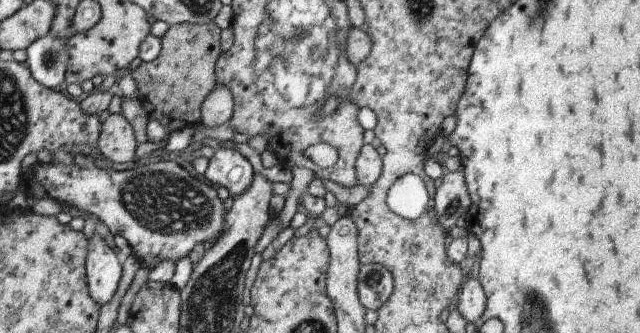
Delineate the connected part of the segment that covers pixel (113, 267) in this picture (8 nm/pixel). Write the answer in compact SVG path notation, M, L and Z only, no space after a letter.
M93 233L87 241L86 271L89 295L93 301L101 306L114 304L122 277L122 258L100 233Z

